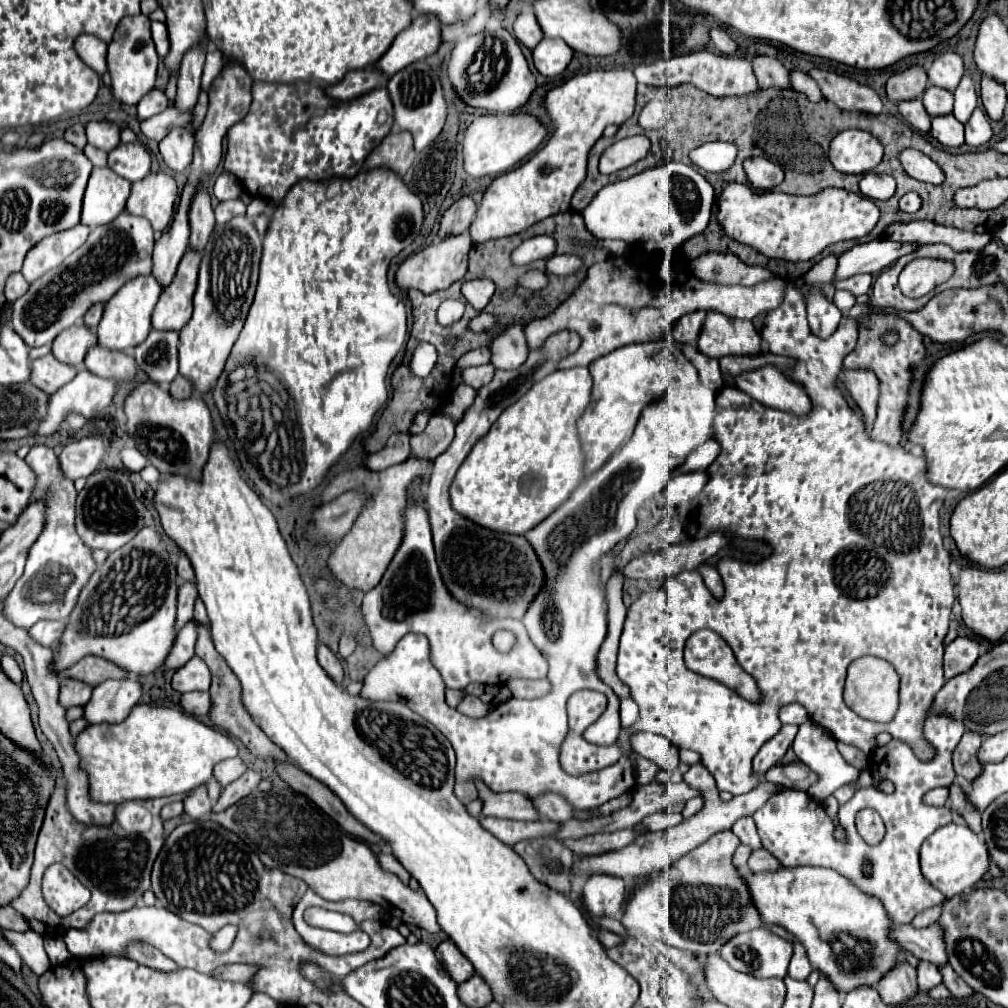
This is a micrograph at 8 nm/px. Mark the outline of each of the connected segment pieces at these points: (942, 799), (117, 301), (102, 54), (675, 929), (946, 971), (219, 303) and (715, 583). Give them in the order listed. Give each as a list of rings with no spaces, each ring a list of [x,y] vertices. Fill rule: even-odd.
[[[934,788],[928,794],[924,794],[924,804],[928,806],[944,806],[948,800],[948,788]]]
[[[136,276],[134,280],[128,280],[106,304],[104,304],[104,316],[96,328],[98,334],[98,344],[110,350],[130,350],[138,346],[142,340],[146,340],[148,332],[152,330],[150,326],[150,316],[152,310],[158,302],[160,284],[152,276]]]
[[[82,34],[74,42],[74,50],[82,58],[82,62],[88,64],[96,74],[102,76],[107,71],[106,44],[102,40],[98,40],[96,36]]]
[[[720,832],[718,836],[712,836],[708,844],[698,846],[678,860],[670,868],[668,876],[662,874],[634,890],[620,918],[624,928],[654,936],[672,948],[690,952],[692,956],[716,954],[726,940],[758,928],[762,924],[760,912],[752,902],[742,874],[732,864],[732,856],[738,846],[738,836],[732,832]],[[638,894],[644,894],[646,898],[642,908],[638,904]]]
[[[950,966],[940,968],[940,972],[942,972],[942,976],[944,976],[944,986],[946,986],[956,998],[968,998],[968,996],[974,994],[974,990],[972,990]]]
[[[234,216],[226,224],[216,224],[214,232],[202,252],[198,288],[194,294],[194,314],[180,330],[180,374],[190,378],[198,392],[214,388],[218,376],[224,370],[232,344],[238,338],[252,304],[258,262],[262,254],[262,236],[256,232],[252,220],[246,216]]]
[[[700,566],[698,568],[698,572],[702,574],[702,578],[704,578],[704,582],[706,582],[706,586],[710,588],[710,592],[714,592],[714,598],[722,598],[724,596],[724,584],[722,584],[722,578],[720,578],[720,574],[718,574],[718,570],[716,568],[712,568],[712,566]]]

